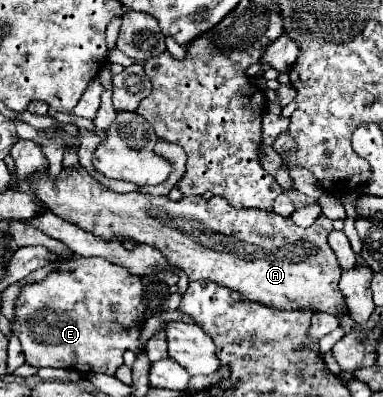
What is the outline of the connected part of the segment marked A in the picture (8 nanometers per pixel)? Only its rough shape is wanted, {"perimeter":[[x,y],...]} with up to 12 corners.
{"perimeter":[[26,177],[58,217],[276,309],[346,313],[320,225]]}

